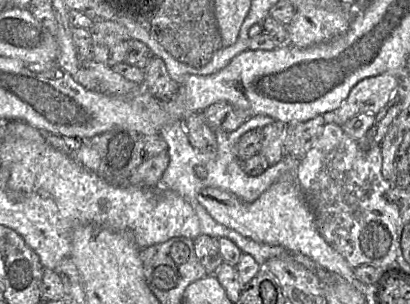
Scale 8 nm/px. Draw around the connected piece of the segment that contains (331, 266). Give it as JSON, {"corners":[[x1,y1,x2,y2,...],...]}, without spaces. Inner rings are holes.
{"corners":[[297,172,283,174,251,203,242,202,234,194,216,187,204,188,198,200,215,221,241,235,260,243,281,246,291,253,301,253,319,267,341,276,355,287,365,287,355,279,354,268,319,233,315,216,304,198]]}

